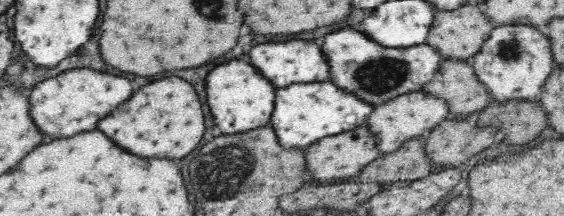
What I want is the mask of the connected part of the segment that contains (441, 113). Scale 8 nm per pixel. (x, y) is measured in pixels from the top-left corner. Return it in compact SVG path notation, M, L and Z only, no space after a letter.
M417 91L403 94L400 98L393 98L384 106L376 106L366 120L368 132L372 134L376 144L375 149L381 154L398 150L407 140L415 137L423 138L429 131L446 121L448 114L445 102L440 98L434 98L431 94Z

